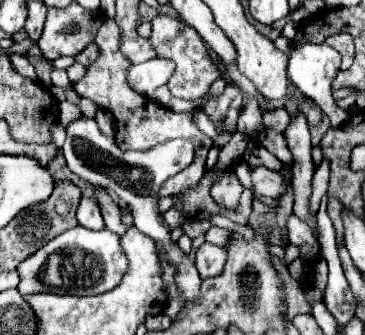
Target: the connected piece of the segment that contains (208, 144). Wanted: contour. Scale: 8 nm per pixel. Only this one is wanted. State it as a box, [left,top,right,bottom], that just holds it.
[72,20,212,196]

